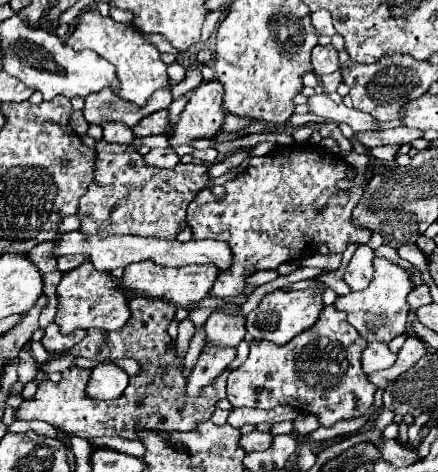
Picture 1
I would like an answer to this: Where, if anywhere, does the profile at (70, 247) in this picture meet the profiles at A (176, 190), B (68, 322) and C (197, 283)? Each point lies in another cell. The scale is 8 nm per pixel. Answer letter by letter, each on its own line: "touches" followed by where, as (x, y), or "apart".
A: touches (126, 235)
B: touches (95, 266)
C: touches (172, 266)

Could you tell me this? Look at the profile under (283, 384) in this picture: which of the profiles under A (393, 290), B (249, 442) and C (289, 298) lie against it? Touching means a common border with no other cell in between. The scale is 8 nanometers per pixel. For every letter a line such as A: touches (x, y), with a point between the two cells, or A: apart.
A: touches (351, 323)
B: apart
C: touches (293, 337)

